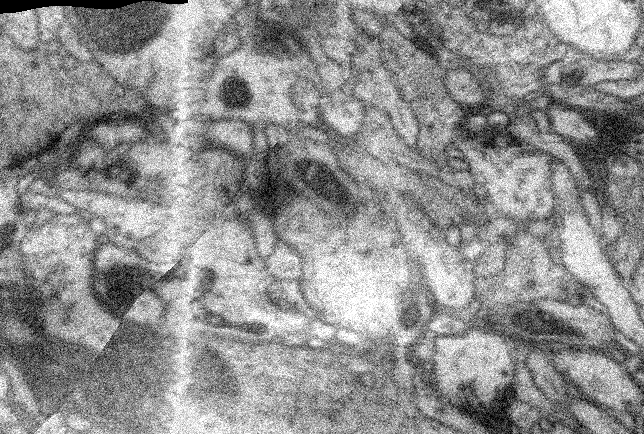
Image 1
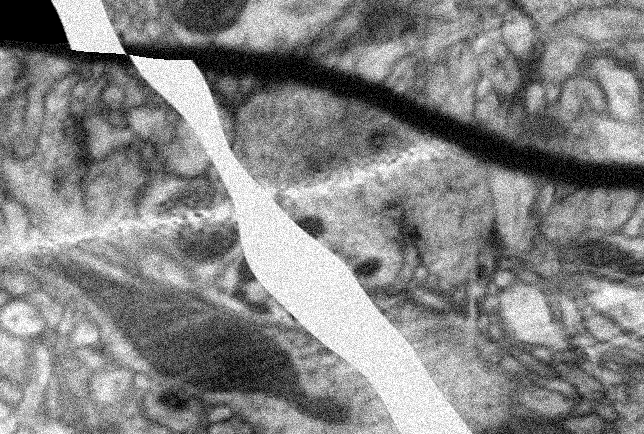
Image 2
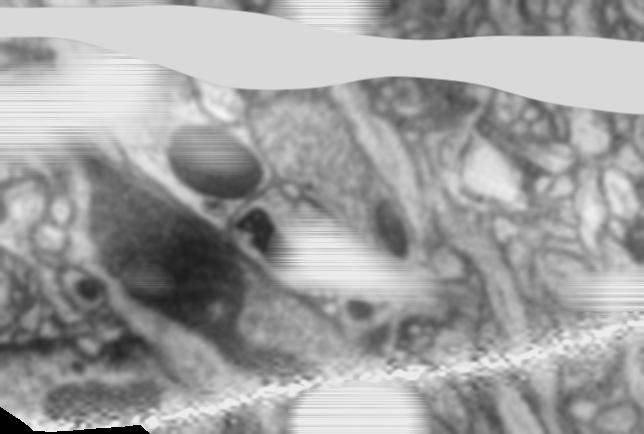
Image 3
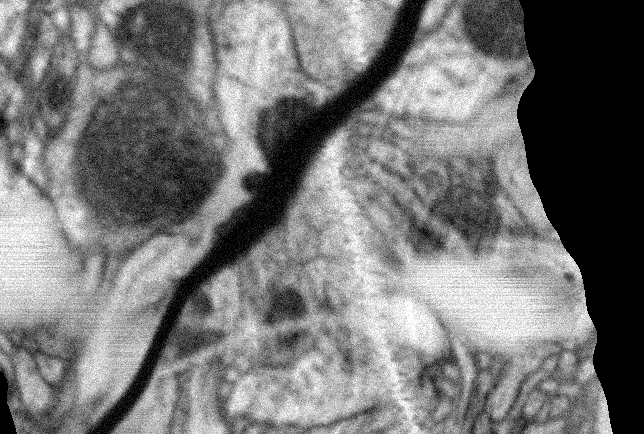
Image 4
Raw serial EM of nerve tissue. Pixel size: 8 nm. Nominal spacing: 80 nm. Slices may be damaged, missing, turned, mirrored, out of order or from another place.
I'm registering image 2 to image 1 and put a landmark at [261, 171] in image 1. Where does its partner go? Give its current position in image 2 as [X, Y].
[307, 153]

